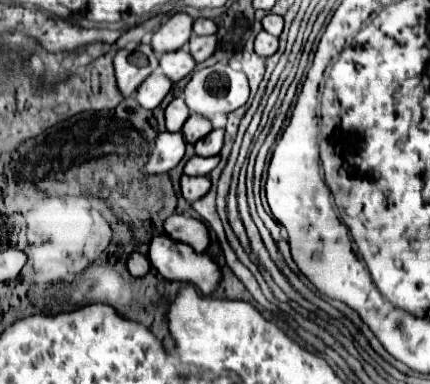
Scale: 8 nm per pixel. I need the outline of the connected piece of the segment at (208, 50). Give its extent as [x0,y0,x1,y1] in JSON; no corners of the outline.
[187,36,215,62]

